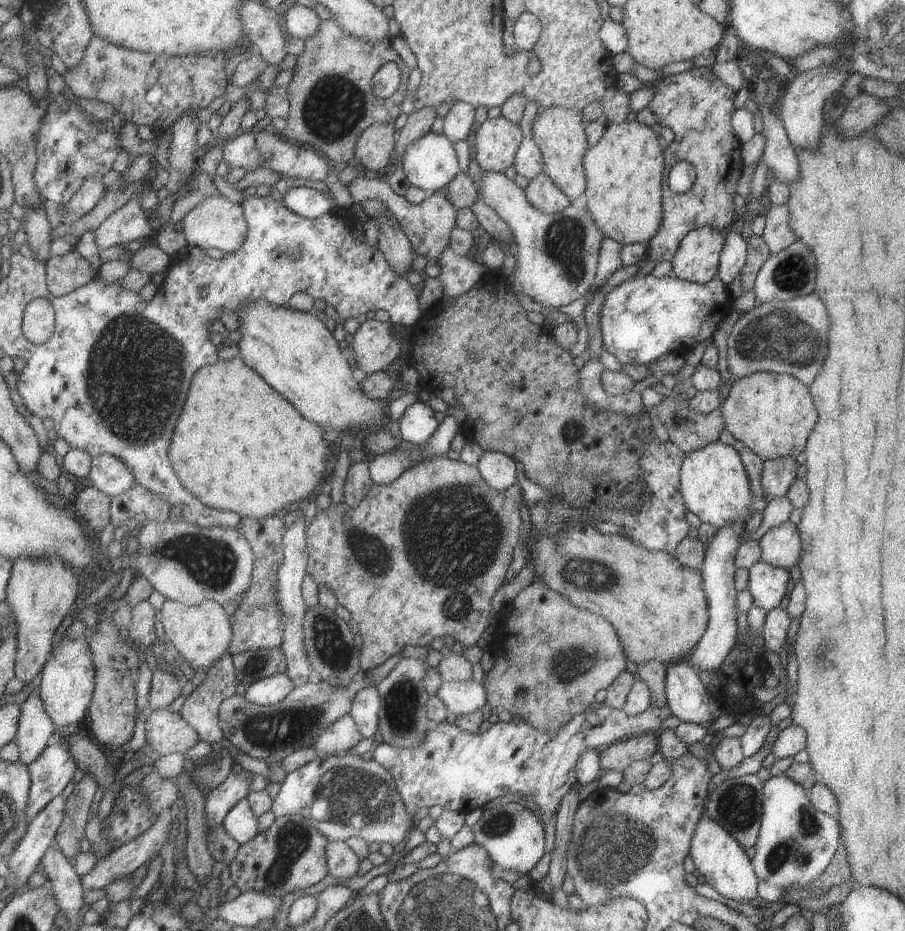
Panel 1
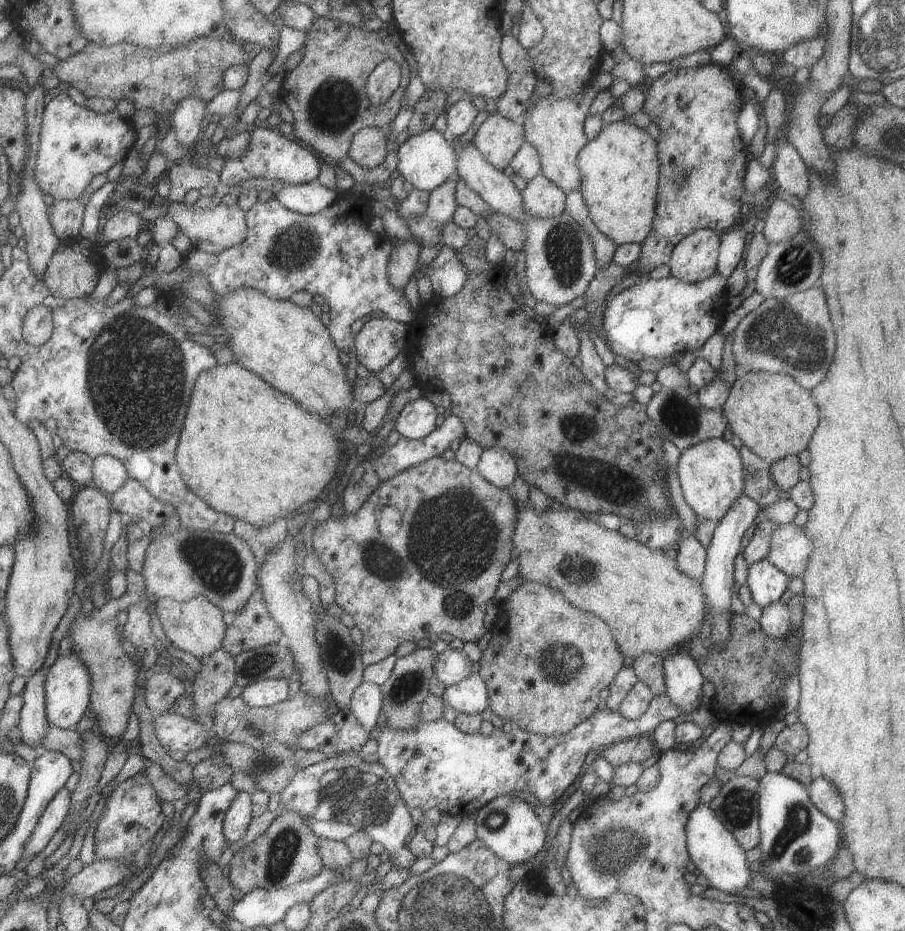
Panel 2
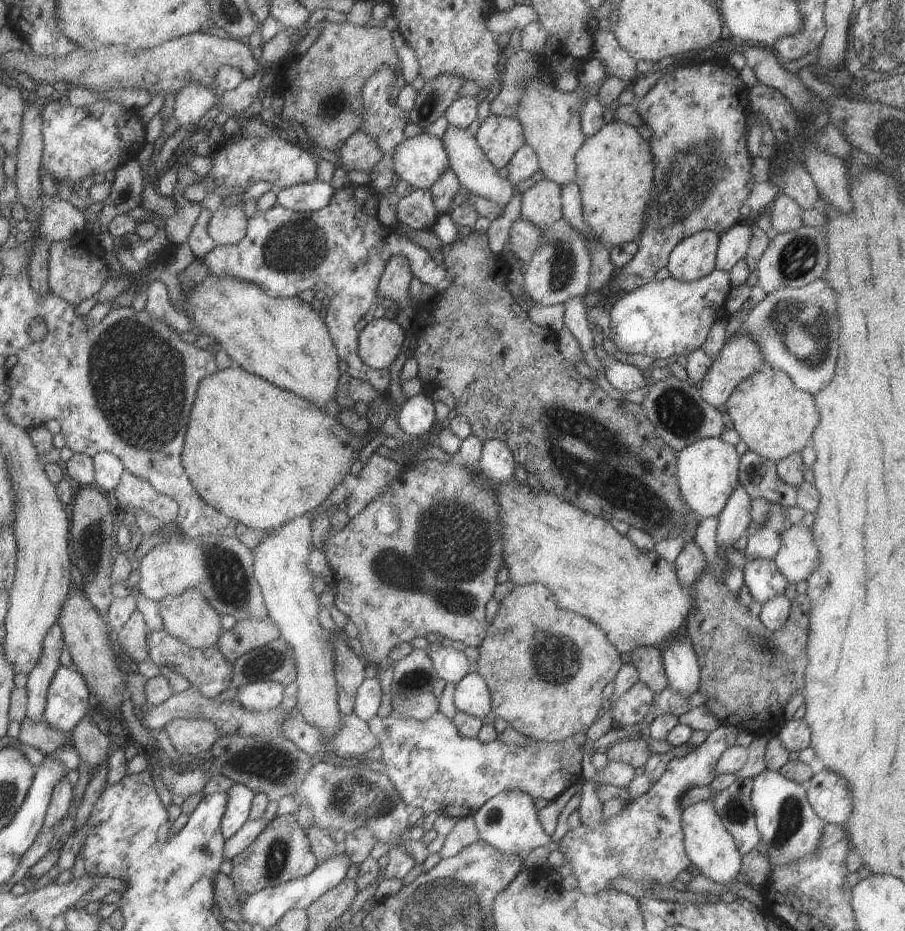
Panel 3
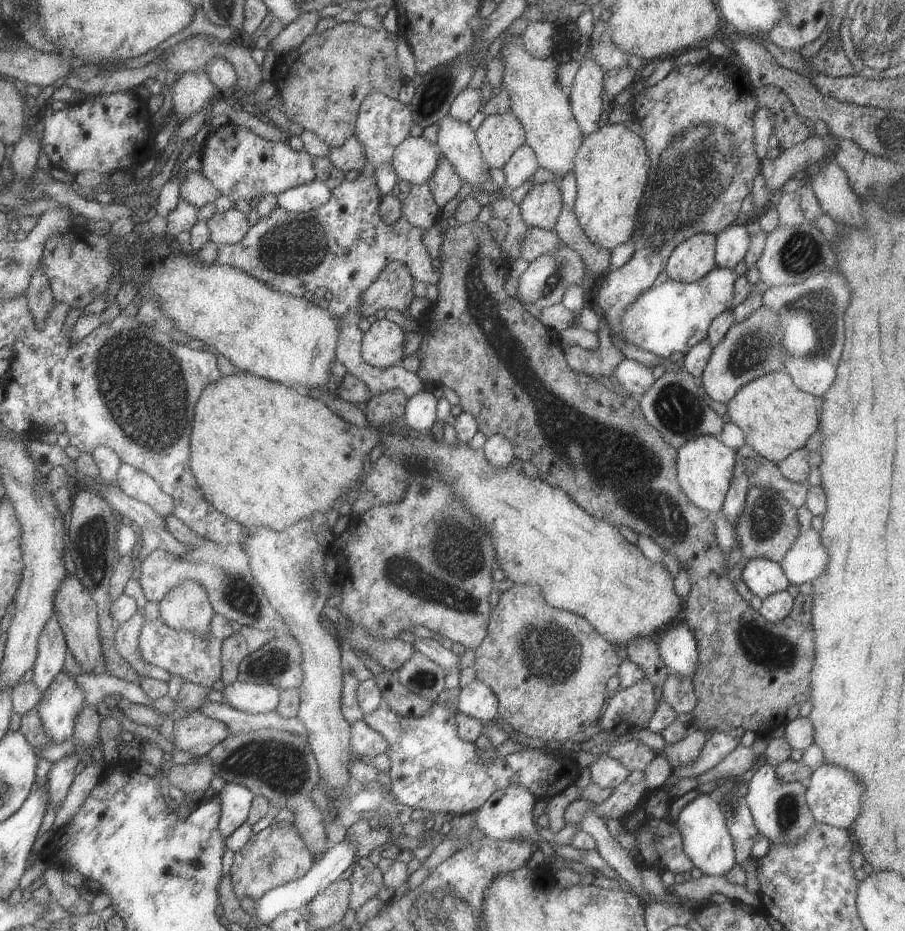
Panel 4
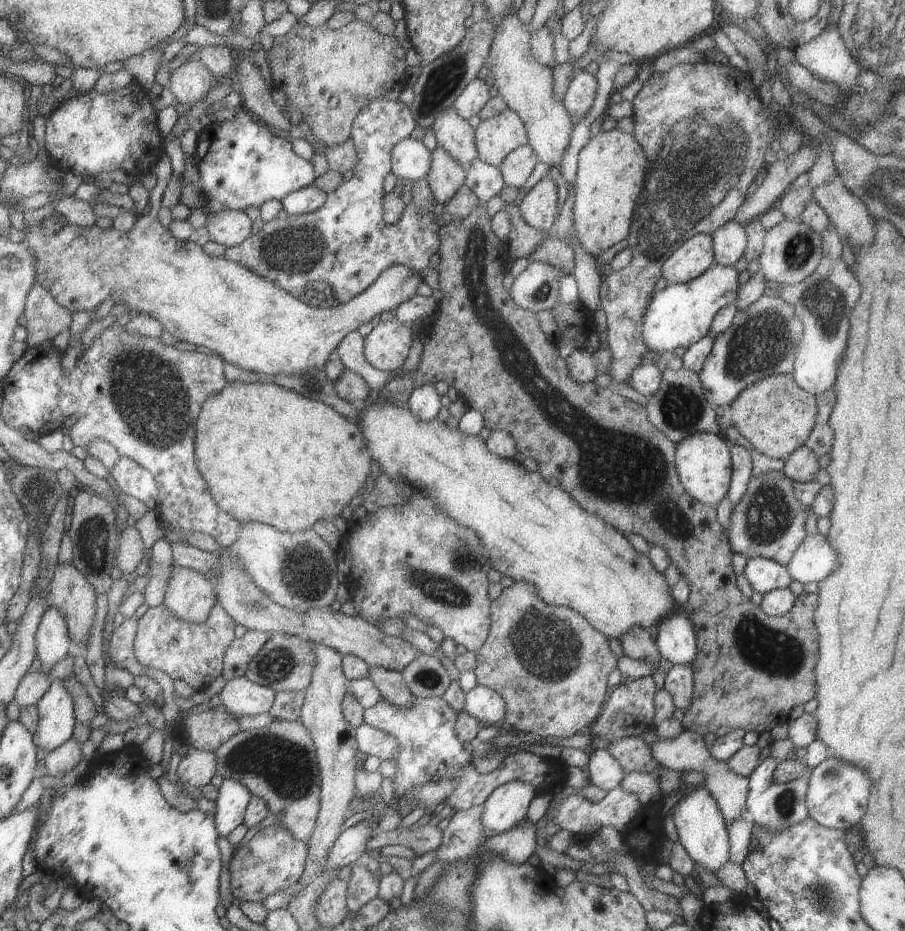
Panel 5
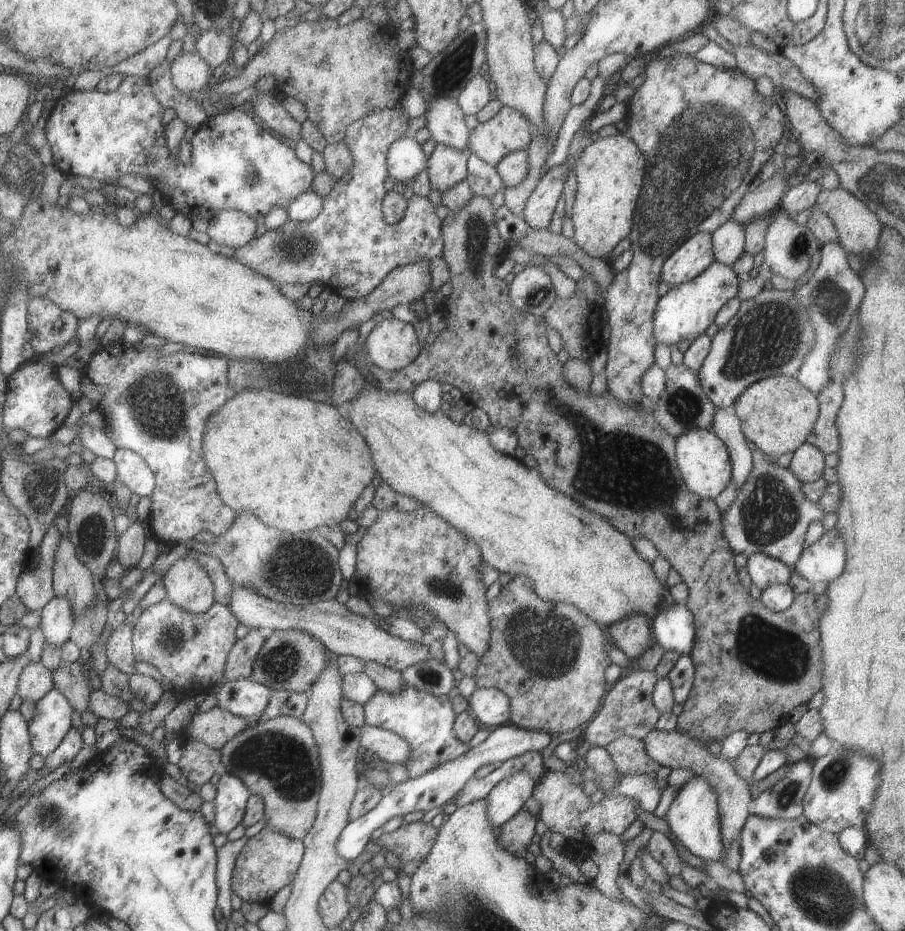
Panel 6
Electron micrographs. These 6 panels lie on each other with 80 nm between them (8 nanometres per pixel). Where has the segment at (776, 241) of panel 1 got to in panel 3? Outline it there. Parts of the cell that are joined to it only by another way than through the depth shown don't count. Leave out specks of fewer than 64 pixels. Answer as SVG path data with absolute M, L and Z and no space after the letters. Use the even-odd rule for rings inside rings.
M782 193L773 199L769 216L769 236L792 231L802 225L802 209L790 196Z

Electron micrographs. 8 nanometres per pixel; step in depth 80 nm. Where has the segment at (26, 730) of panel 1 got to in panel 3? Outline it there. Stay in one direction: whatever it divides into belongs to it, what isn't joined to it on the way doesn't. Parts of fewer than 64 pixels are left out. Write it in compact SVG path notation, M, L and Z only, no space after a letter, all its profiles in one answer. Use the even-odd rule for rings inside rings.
M53 623L42 638L42 649L35 666L28 672L25 688L27 689L26 716L32 721L43 721L43 709L47 689L57 668L63 646L62 630Z

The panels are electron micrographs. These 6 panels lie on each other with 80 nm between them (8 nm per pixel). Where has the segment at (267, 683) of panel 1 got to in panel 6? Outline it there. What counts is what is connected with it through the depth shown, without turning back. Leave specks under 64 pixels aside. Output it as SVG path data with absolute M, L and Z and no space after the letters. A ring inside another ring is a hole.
M250 678L224 681L211 698L219 708L238 717L259 718L267 706L272 690Z

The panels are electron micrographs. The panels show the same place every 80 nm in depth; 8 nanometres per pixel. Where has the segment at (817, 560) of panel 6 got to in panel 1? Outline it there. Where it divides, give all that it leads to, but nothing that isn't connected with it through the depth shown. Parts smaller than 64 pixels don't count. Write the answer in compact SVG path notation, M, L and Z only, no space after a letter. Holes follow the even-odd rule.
M786 521L761 536L760 560L782 569L798 565L802 542L797 525Z

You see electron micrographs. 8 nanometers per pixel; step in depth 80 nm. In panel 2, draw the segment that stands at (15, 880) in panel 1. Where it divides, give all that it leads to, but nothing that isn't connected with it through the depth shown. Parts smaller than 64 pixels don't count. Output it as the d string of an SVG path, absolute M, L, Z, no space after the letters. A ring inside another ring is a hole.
M61 787L49 801L42 812L42 817L37 821L37 826L25 843L22 857L38 853L47 844L48 840L68 814L70 808L70 792Z

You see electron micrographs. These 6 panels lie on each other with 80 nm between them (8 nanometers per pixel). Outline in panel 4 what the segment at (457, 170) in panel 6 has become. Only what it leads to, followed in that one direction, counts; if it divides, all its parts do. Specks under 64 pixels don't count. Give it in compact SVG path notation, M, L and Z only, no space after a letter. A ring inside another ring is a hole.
M441 155L435 165L434 173L426 183L430 187L434 201L441 208L459 192L459 188L464 182L459 178L451 163Z

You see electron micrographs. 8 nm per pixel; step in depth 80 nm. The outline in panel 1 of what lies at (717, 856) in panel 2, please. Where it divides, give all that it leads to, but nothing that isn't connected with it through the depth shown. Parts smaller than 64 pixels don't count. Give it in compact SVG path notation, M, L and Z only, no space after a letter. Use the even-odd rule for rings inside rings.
M705 810L699 815L692 832L688 856L705 882L721 896L736 902L739 901L739 903L749 902L750 900L753 902L752 906L756 906L756 903L761 901L756 889L758 878L751 866L750 859L745 855L744 848Z

